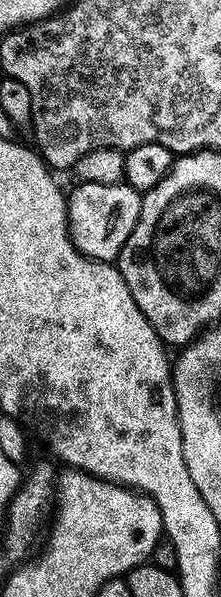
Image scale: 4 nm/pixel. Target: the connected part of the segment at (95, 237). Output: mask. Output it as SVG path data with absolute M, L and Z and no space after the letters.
M85 182L76 183L74 187L67 196L67 228L71 231L71 241L80 254L90 260L118 261L121 246L125 246L125 238L129 238L129 234L133 234L133 226L137 226L142 195L125 182L113 186Z

